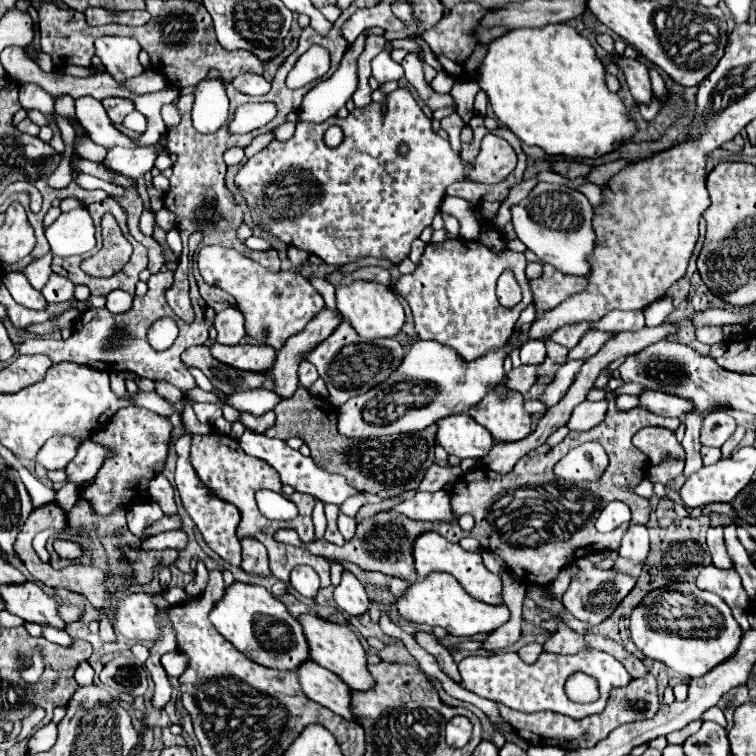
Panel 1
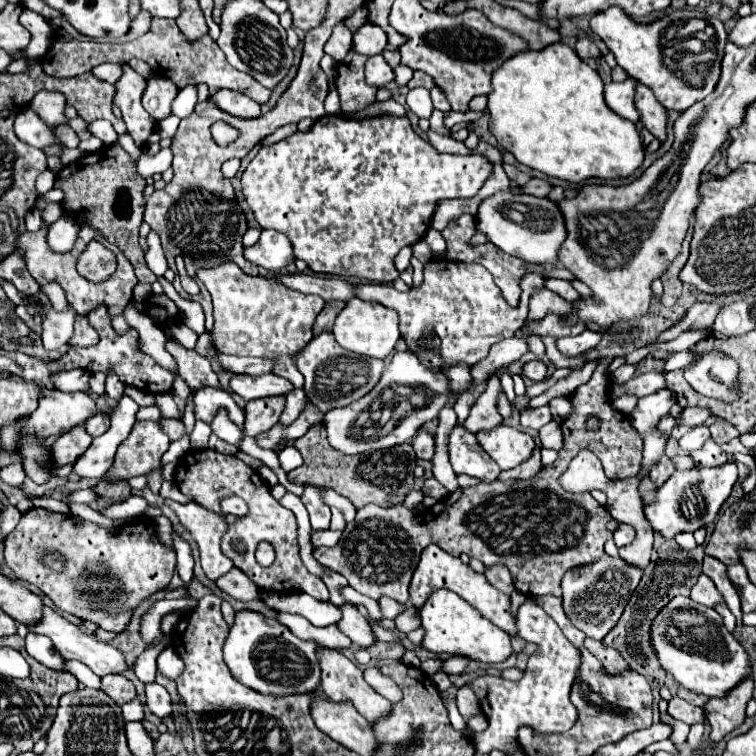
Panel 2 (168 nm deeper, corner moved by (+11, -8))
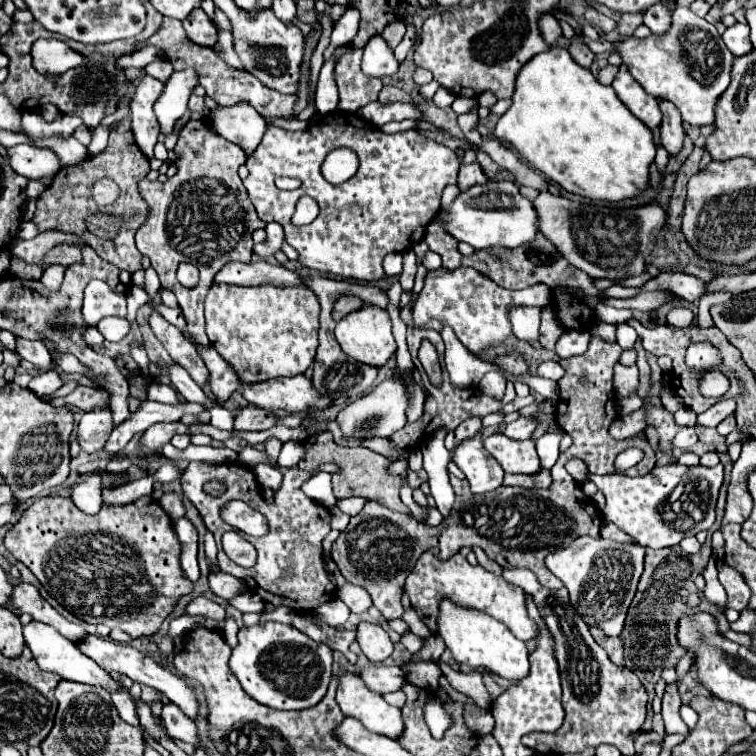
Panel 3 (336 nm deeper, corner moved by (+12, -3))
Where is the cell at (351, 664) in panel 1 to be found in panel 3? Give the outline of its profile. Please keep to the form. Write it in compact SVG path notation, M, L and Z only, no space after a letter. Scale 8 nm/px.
M340 672L336 702L340 704L344 716L360 718L372 732L384 734L388 738L398 738L404 730L400 708L390 706L380 694L372 692L358 672Z

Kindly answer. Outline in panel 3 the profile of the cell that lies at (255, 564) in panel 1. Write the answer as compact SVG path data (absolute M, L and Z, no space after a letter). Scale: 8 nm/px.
M210 572L208 580L210 580L210 590L216 596L226 598L226 600L236 598L236 596L246 592L244 582L240 578L236 578L236 576L232 576L232 574L226 574L226 572Z

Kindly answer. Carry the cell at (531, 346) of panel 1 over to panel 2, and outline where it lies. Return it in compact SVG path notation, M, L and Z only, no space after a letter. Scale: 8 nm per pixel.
M539 359L529 361L529 363L523 367L523 373L521 373L521 375L529 377L531 381L543 381L543 379L547 377L547 365L545 365L543 361L539 361Z

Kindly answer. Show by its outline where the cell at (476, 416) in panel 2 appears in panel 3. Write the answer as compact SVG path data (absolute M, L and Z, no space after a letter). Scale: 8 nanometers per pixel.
M472 416L472 418L464 420L464 422L454 430L456 442L460 442L460 440L464 440L464 438L472 438L472 436L476 436L476 434L480 434L480 432L482 432L482 418L480 418L480 416Z

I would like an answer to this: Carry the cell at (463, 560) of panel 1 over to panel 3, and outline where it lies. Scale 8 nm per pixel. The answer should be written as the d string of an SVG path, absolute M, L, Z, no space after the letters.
M438 548L426 550L418 558L418 562L416 562L414 570L410 572L410 576L406 578L406 592L410 596L412 608L416 610L416 614L420 614L420 618L424 620L424 624L428 624L428 628L432 632L436 632L438 602L440 602L442 596L448 596L458 604L484 610L492 618L500 620L502 624L508 626L508 630L518 640L526 642L526 640L536 638L536 626L532 626L532 620L528 618L528 614L524 610L524 598L526 598L524 590L512 586L502 576L494 576L492 572L484 570L482 566L470 566L468 560L460 554L452 556L450 560L442 560L438 554L440 554Z

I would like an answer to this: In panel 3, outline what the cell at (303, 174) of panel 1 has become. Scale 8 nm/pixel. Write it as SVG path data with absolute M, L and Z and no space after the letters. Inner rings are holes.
M342 110L324 116L320 122L314 122L310 128L302 132L290 132L284 128L268 128L258 148L246 160L246 168L248 168L248 176L244 178L244 188L248 190L250 202L254 204L258 218L262 222L278 222L284 226L288 234L288 244L298 250L300 254L298 260L302 262L302 266L340 276L344 280L354 278L354 280L366 280L366 282L384 278L382 260L386 254L410 250L418 240L422 240L424 228L438 214L440 194L444 186L458 182L458 158L454 150L434 140L428 140L418 130L384 134L376 126L370 126L358 114L344 114L344 120L342 120ZM334 148L350 148L358 154L358 160L360 160L360 166L354 178L338 186L328 184L320 172L324 158ZM276 176L298 178L302 186L292 192L278 190L274 184ZM300 196L310 196L320 206L320 214L308 226L294 226L290 222L294 214L294 206L300 200Z

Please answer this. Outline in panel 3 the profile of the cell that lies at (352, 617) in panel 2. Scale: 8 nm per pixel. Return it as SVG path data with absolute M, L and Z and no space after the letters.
M360 622L356 628L356 640L362 652L372 662L384 662L392 654L392 640L388 638L386 630L372 622Z

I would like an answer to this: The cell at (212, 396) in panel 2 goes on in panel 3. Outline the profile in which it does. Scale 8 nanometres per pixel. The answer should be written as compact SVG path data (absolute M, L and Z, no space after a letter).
M152 382L148 386L148 400L158 400L158 402L166 402L166 404L176 404L178 396L176 390L170 384L162 384L162 382Z

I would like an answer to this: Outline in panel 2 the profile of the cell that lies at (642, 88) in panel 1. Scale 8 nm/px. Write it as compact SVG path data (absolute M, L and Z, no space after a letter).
M641 83L637 85L637 95L635 95L635 105L641 113L641 121L647 127L647 131L659 141L665 143L667 139L667 121L669 121L669 111L657 101L653 91L649 87L643 87Z

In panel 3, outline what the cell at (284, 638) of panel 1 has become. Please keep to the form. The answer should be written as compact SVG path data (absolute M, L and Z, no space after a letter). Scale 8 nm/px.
M264 622L264 624L240 628L238 644L232 648L228 666L230 666L232 674L238 678L238 682L242 684L244 692L248 696L252 696L256 702L274 706L278 710L304 710L304 708L316 706L326 694L330 676L332 676L332 668L330 668L332 666L332 650L322 642L314 642L312 638L308 638L304 632L296 630L290 624Z

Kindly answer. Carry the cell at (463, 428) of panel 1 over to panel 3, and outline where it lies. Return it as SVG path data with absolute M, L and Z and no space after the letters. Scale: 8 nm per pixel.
M468 438L454 448L454 462L466 474L470 490L476 494L496 490L502 484L504 470L482 446L482 440Z

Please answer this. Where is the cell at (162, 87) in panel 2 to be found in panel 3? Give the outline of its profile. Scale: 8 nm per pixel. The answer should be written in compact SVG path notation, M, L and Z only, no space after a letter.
M194 70L174 72L168 78L168 82L164 84L160 98L154 102L154 114L156 114L156 118L160 122L160 130L164 134L170 134L174 122L186 114L188 98L190 98L194 86L198 86Z

